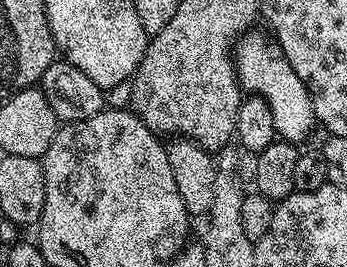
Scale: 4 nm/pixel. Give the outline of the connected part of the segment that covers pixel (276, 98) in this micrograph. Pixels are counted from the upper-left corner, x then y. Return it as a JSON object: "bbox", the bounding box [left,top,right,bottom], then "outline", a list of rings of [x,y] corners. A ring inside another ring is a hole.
{"bbox":[236,27,317,143],"outline":[[[253,27],[236,38],[237,84],[246,94],[263,98],[271,107],[271,119],[275,121],[275,131],[280,140],[302,143],[317,125],[317,116],[311,107],[311,95],[307,87],[303,87],[303,79],[299,79],[291,63],[287,63],[276,40],[268,32],[265,33],[260,33],[257,27]]]}

